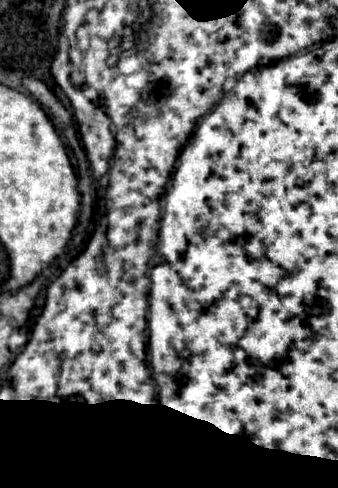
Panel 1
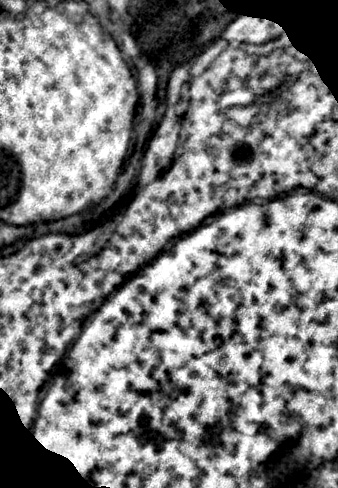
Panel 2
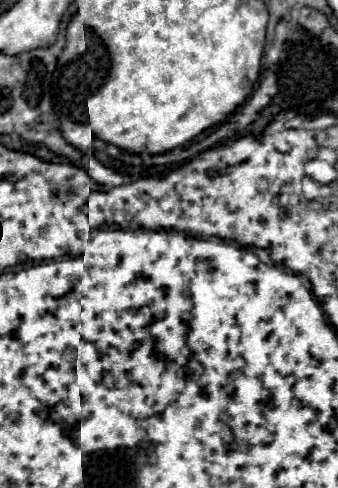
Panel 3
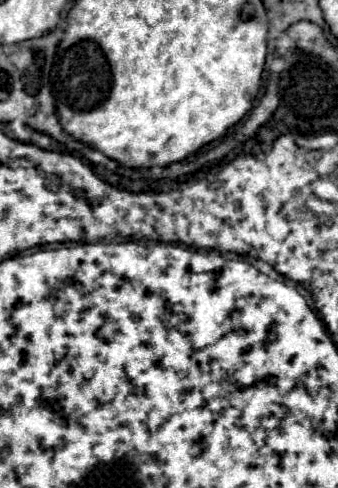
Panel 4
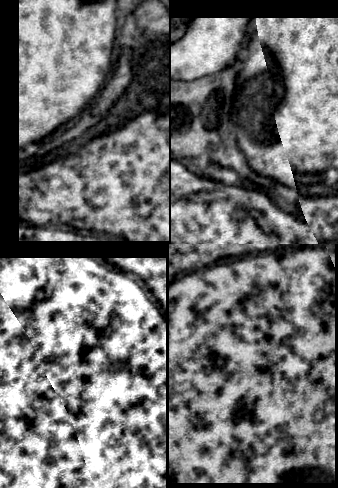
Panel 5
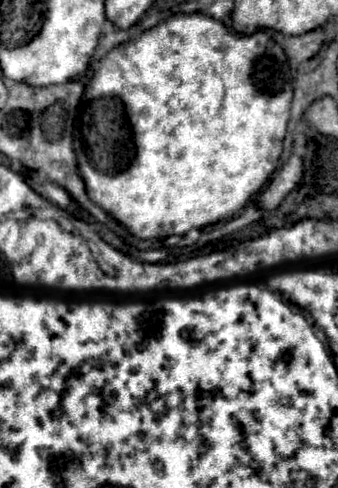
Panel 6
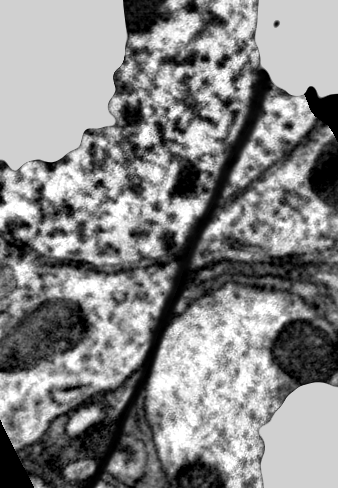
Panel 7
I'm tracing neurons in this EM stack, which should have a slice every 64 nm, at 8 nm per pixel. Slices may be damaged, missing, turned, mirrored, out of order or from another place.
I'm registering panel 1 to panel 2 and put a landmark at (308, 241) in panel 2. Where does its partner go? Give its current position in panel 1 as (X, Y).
(267, 116)

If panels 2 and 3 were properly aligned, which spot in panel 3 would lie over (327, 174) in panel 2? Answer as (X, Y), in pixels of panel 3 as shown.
(332, 285)

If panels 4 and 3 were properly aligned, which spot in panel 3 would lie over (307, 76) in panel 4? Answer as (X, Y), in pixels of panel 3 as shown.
(306, 63)

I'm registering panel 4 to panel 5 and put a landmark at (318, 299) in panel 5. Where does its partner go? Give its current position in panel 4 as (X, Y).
(132, 292)

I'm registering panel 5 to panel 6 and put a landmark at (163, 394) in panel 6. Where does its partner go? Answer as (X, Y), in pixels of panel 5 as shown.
(7, 395)

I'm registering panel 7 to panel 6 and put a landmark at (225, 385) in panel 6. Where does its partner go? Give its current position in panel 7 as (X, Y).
(91, 166)

